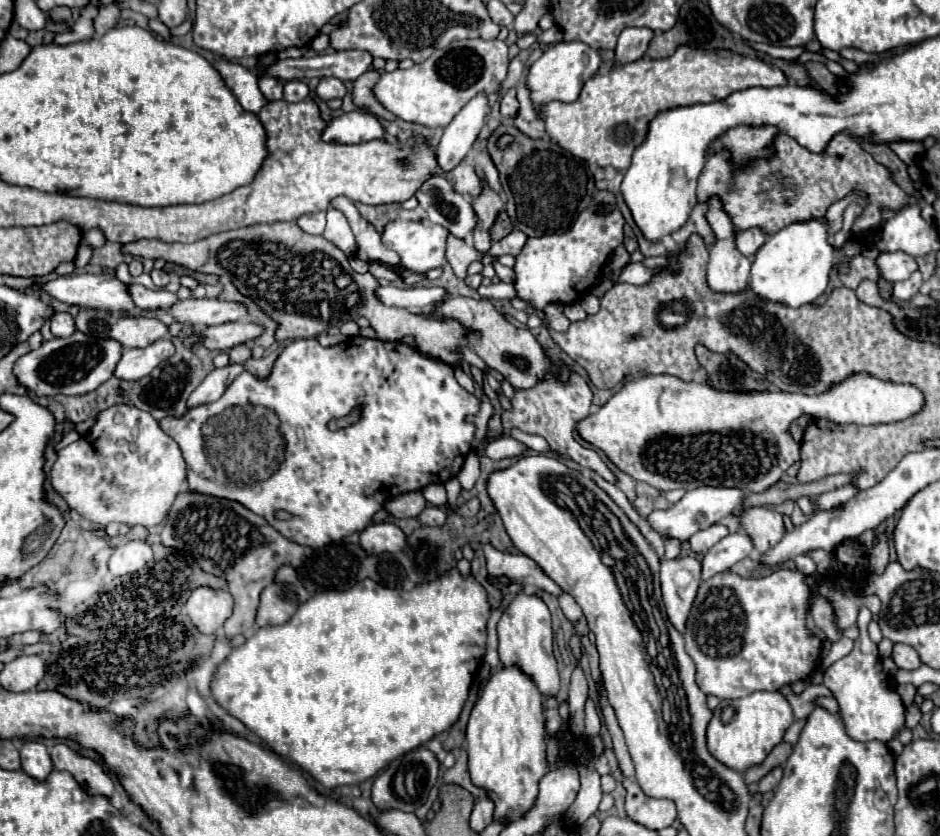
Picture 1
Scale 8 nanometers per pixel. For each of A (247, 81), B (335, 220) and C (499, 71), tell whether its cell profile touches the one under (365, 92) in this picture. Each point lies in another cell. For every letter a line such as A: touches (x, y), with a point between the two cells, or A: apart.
A: apart
B: apart
C: touches (380, 102)

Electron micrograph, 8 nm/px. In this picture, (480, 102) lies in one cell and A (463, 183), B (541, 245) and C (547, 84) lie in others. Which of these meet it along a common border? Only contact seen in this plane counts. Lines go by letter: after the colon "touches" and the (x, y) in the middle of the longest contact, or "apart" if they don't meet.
A: touches (456, 166)
B: apart
C: apart

